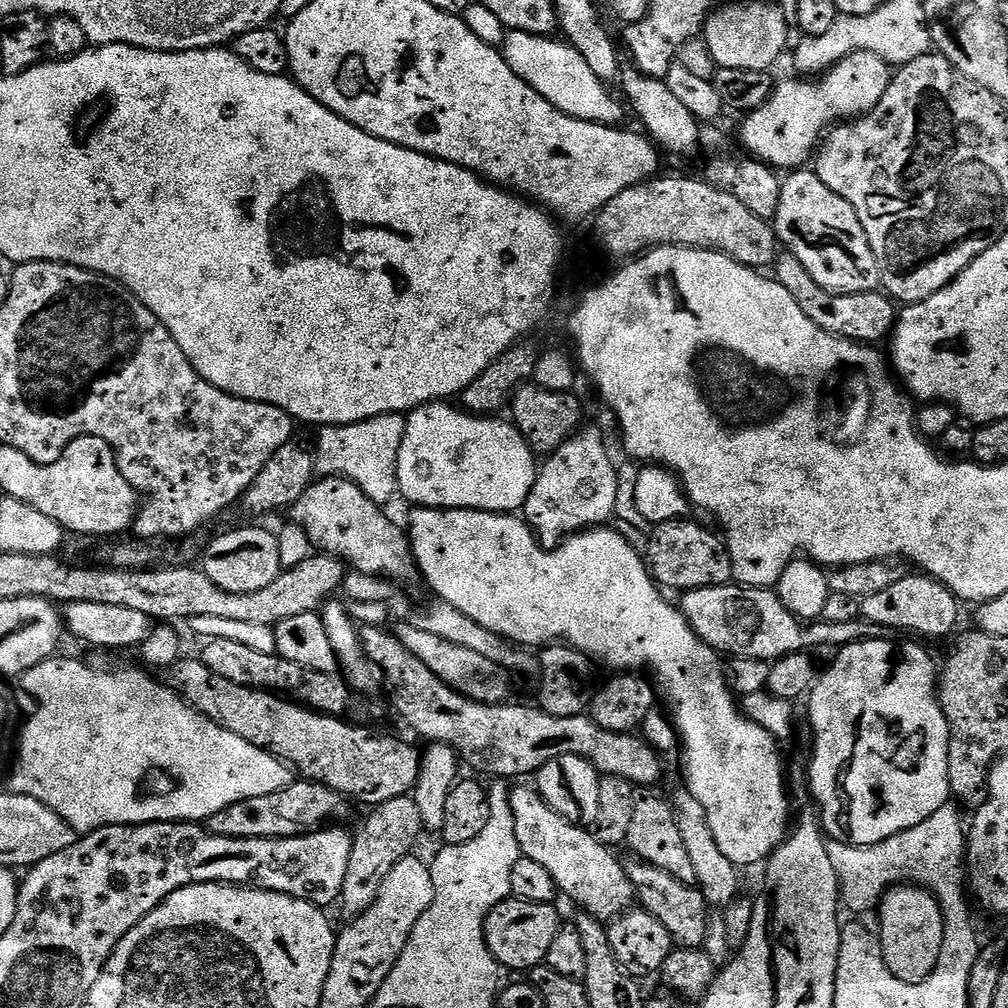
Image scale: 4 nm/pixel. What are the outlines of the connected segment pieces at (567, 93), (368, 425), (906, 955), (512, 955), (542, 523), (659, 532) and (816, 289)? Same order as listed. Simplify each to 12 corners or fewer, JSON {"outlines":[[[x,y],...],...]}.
{"outlines":[[[508,32],[504,61],[567,116],[619,125],[625,105],[566,42]],[[405,417],[319,429],[314,468],[376,504],[397,495]],[[919,886],[878,905],[886,966],[907,984],[932,973],[945,909]],[[509,898],[484,937],[501,969],[547,961],[562,927],[555,903]],[[598,429],[539,465],[522,512],[544,549],[607,525],[620,480]],[[692,518],[657,524],[646,563],[661,589],[733,583],[727,543]],[[774,261],[775,280],[826,334],[876,346],[896,327],[883,291],[838,296],[802,262]]]}

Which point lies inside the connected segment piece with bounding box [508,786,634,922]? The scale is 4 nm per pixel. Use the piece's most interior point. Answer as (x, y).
(587, 871)

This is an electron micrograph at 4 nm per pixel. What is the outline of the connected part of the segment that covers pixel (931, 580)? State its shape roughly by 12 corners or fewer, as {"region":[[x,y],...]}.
{"region":[[901,575],[862,600],[893,633],[950,635],[961,601],[934,577]]}

